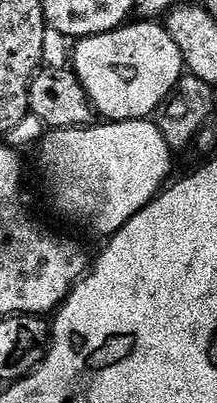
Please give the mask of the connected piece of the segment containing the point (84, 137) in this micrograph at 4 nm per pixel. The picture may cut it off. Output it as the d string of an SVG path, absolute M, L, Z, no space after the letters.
M128 119L127 121L101 121L87 127L62 127L53 129L41 139L41 171L49 182L49 191L57 207L73 219L86 219L97 235L111 237L135 213L161 194L170 182L169 170L173 167L174 152L167 145L163 133L159 133L156 122L149 119Z

